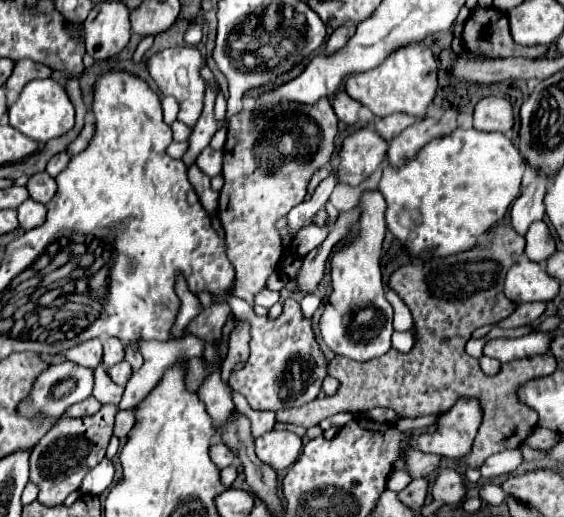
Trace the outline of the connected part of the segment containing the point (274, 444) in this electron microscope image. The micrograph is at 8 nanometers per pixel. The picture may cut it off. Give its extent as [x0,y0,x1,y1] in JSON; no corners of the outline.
[255,431,301,471]

